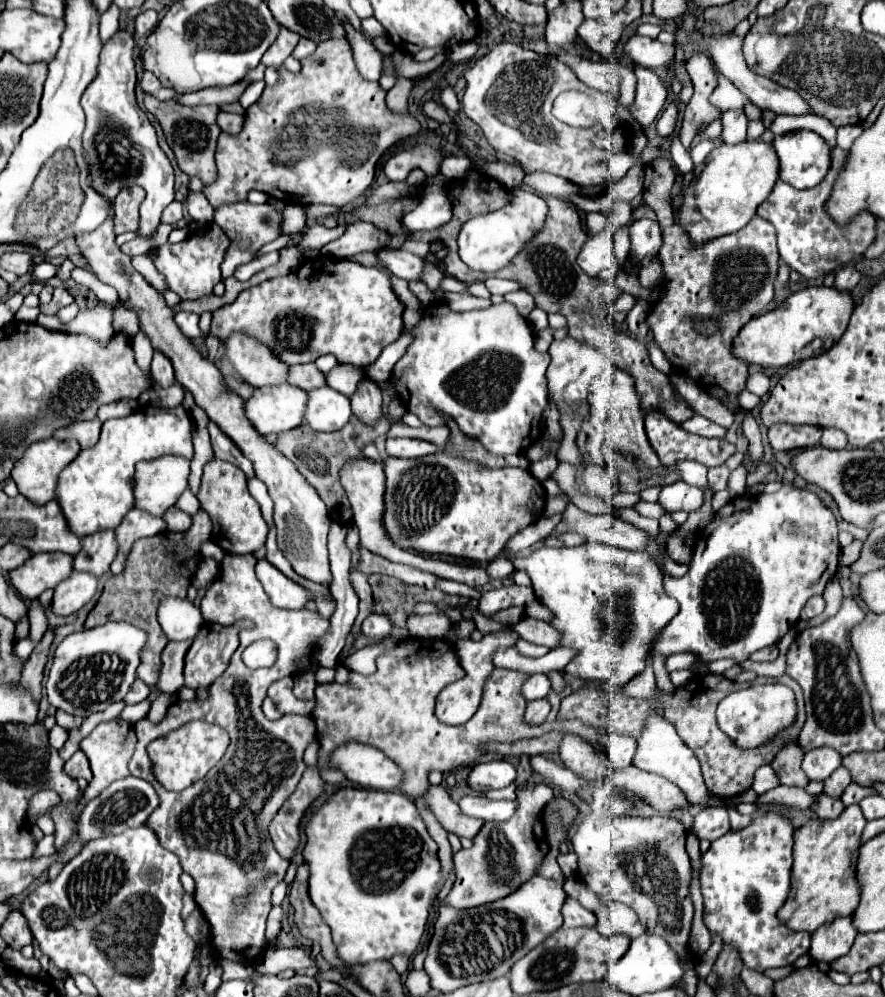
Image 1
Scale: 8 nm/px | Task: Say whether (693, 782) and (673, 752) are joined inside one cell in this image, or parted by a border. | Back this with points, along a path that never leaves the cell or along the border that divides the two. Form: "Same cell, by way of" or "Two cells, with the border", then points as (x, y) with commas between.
Same cell, by way of (689, 780)

